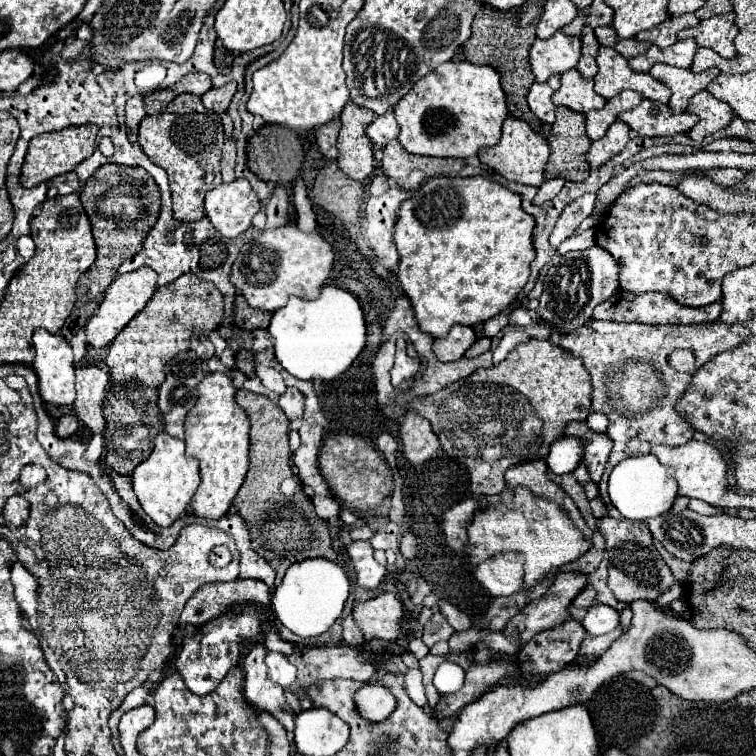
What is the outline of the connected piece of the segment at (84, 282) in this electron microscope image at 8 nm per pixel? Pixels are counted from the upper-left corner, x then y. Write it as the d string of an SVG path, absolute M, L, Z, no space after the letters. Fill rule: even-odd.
M103 164L83 184L79 198L81 198L81 204L89 216L91 226L93 226L97 260L77 280L77 304L75 304L71 316L67 318L65 326L61 328L61 336L67 340L71 340L93 316L93 310L97 308L105 290L113 282L117 268L127 258L131 258L133 254L137 254L143 248L141 244L143 244L145 236L149 234L149 230L155 226L157 216L159 216L159 206L161 206L159 204L159 200L161 200L159 188L157 188L155 180L151 178L151 174L145 168L121 166L121 164ZM95 266L99 266L99 270L95 270ZM91 270L95 270L95 274L91 274ZM87 274L91 274L91 278L87 278Z

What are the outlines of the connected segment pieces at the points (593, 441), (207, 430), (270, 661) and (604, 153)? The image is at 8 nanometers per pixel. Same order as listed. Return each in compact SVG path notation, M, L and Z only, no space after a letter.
M569 422L563 434L581 440L581 446L583 446L581 464L587 466L591 482L599 484L605 464L607 464L607 456L611 452L611 438L589 430L589 426L585 422Z
M207 374L197 386L199 398L185 418L187 454L201 464L201 486L197 488L191 510L201 518L221 518L227 514L249 468L249 418L235 404L235 388L225 374Z
M267 652L265 666L267 666L267 678L271 682L279 684L281 688L289 688L289 686L295 684L297 668L287 660L285 654L281 654L281 652Z
M615 122L607 134L601 140L595 140L587 152L587 162L595 168L609 162L613 156L617 156L625 144L629 142L629 126L625 122Z

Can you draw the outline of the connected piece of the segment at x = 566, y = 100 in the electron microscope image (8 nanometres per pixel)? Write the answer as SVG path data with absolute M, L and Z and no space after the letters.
M575 68L561 76L561 88L557 90L557 94L553 94L553 104L567 106L581 114L595 108L603 108L605 102L605 98L595 94L593 80L583 78Z

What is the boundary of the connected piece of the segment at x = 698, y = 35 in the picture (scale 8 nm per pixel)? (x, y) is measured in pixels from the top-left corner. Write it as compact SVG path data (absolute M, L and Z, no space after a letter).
M729 12L729 14L723 14L723 16L713 16L711 20L701 20L695 28L681 30L677 34L677 38L679 40L695 38L699 46L711 48L717 54L721 54L723 58L733 58L733 56L737 56L733 40L739 32L737 26L733 24L733 18L735 18L735 14Z

